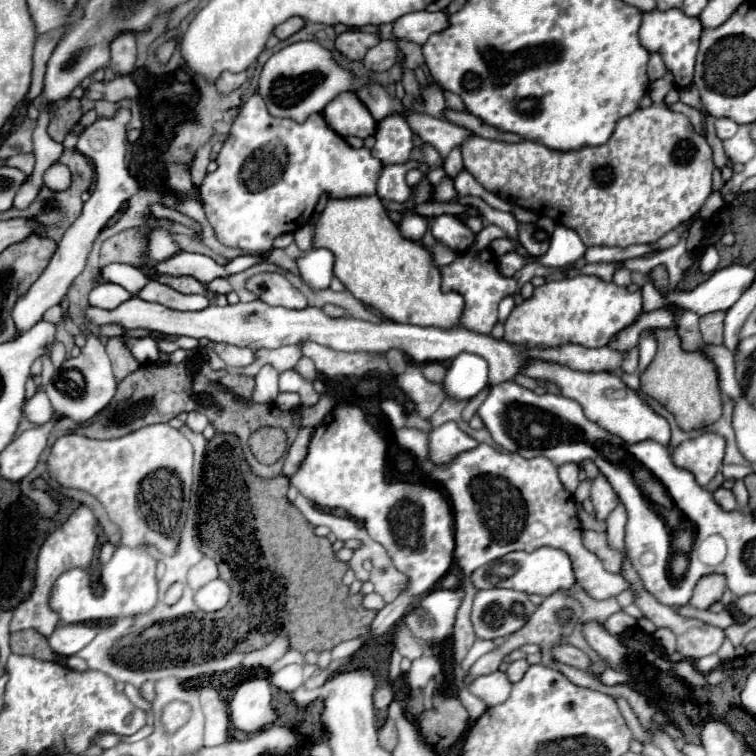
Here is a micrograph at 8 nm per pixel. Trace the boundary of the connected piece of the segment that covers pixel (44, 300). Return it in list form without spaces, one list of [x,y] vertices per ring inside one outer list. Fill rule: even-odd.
[[[117,108],[117,112],[113,116],[105,116],[95,120],[89,128],[83,130],[83,134],[79,136],[79,142],[75,146],[77,152],[81,152],[83,156],[89,156],[95,162],[95,172],[97,172],[97,182],[95,182],[95,190],[91,192],[91,196],[85,200],[83,204],[83,212],[81,216],[69,226],[69,230],[63,234],[63,238],[57,244],[57,250],[49,262],[49,266],[45,268],[45,272],[39,276],[39,280],[29,288],[29,292],[25,296],[21,296],[13,308],[13,320],[19,332],[29,330],[31,326],[35,326],[47,308],[59,304],[65,294],[67,288],[71,286],[71,282],[83,272],[87,256],[93,248],[93,242],[97,238],[97,234],[105,228],[107,220],[131,198],[135,196],[141,186],[137,182],[137,178],[129,172],[129,168],[125,166],[125,134],[127,134],[127,124],[131,120],[131,110],[129,108]]]

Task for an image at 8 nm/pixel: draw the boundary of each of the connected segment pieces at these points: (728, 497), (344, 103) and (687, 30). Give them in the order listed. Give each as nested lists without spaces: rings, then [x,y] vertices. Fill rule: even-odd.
[[[719,488],[713,492],[713,498],[719,502],[719,506],[723,510],[735,510],[737,508],[737,500],[735,500],[735,494],[731,490],[725,490],[725,488]]]
[[[343,92],[331,100],[323,110],[323,118],[335,132],[353,134],[359,138],[373,136],[377,128],[375,118],[355,92]]]
[[[655,8],[651,12],[643,12],[643,20],[641,20],[641,28],[639,28],[639,40],[649,52],[657,52],[663,58],[667,70],[675,78],[675,86],[681,90],[681,88],[691,86],[691,82],[693,82],[695,54],[699,50],[701,32],[703,32],[703,26],[701,26],[699,18],[685,16],[677,8],[671,8],[671,10],[657,10]]]

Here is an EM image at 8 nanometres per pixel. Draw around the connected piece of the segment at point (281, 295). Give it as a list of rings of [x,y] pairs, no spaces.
[[[281,272],[255,274],[247,278],[245,288],[271,306],[297,308],[297,310],[307,306],[307,298]]]

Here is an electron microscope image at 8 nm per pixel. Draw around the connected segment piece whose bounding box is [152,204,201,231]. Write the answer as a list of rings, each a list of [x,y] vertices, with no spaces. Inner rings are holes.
[[[156,204],[152,206],[152,211],[157,217],[170,218],[184,224],[185,226],[193,228],[196,231],[201,231],[201,226],[199,225],[199,223],[183,215],[181,212],[175,210],[174,208]]]

